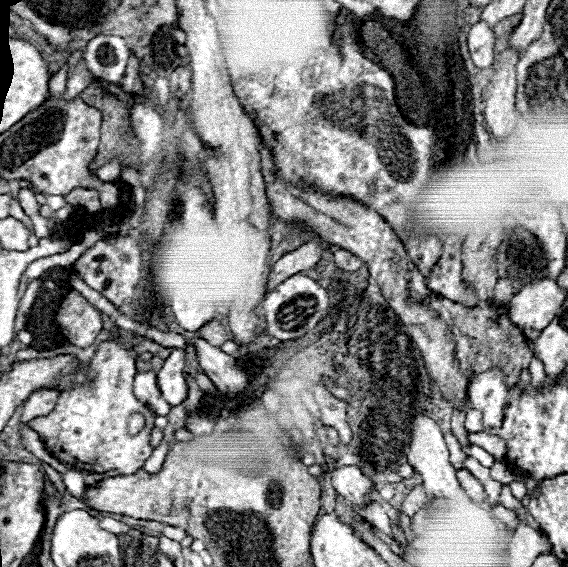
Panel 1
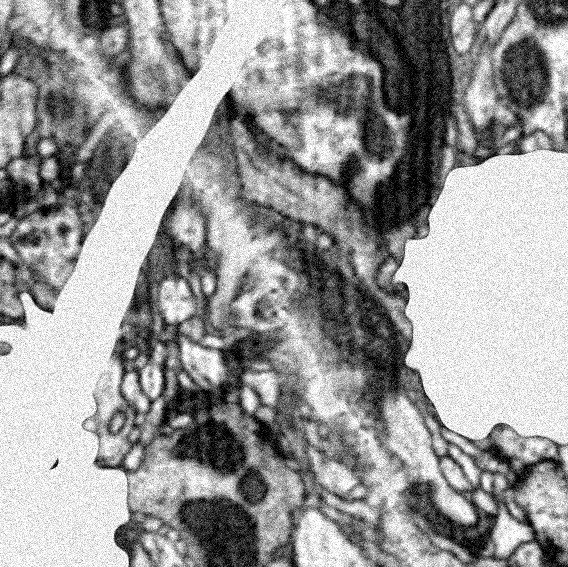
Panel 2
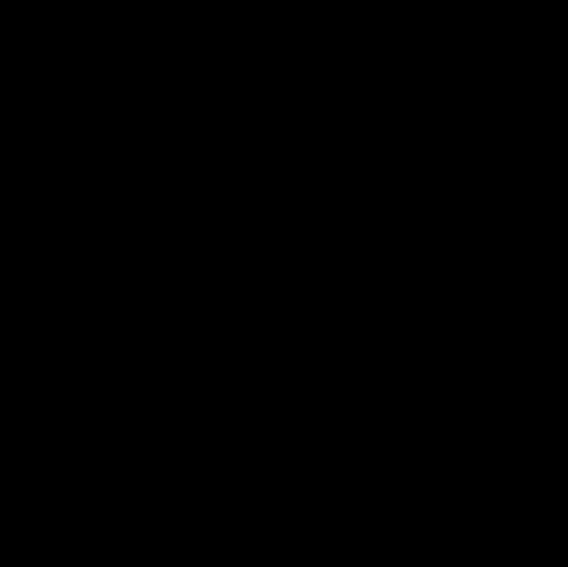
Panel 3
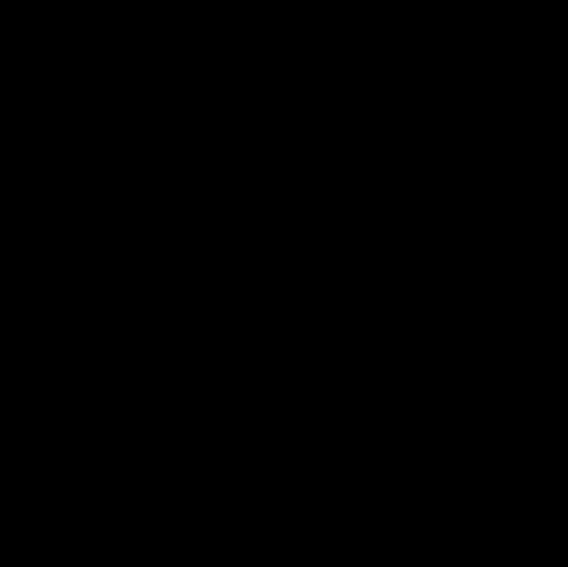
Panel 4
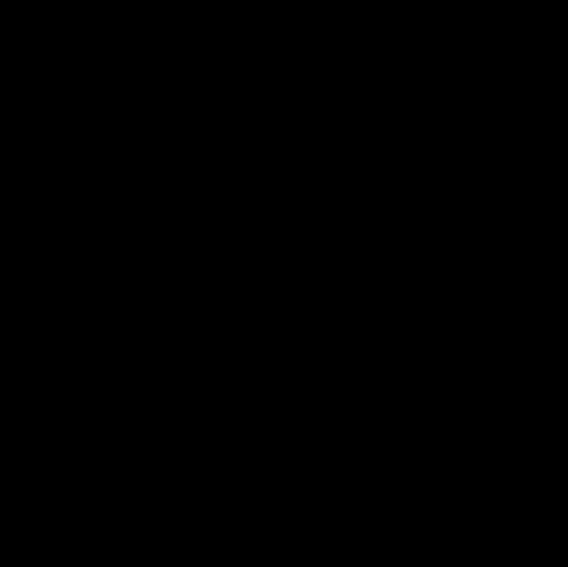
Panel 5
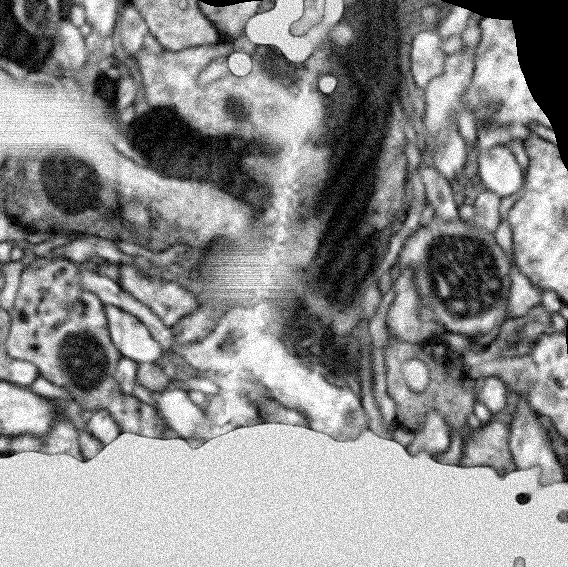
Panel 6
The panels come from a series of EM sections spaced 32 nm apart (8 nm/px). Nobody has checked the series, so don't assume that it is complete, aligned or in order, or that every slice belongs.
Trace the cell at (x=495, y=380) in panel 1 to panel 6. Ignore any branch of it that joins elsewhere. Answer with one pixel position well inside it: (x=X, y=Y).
(x=433, y=440)

